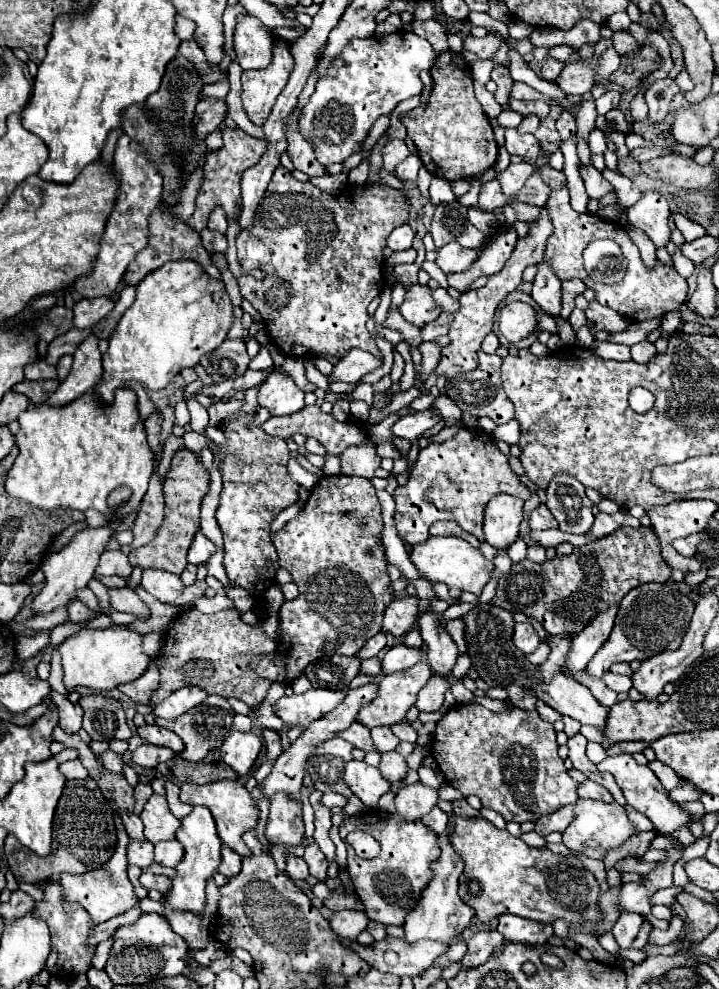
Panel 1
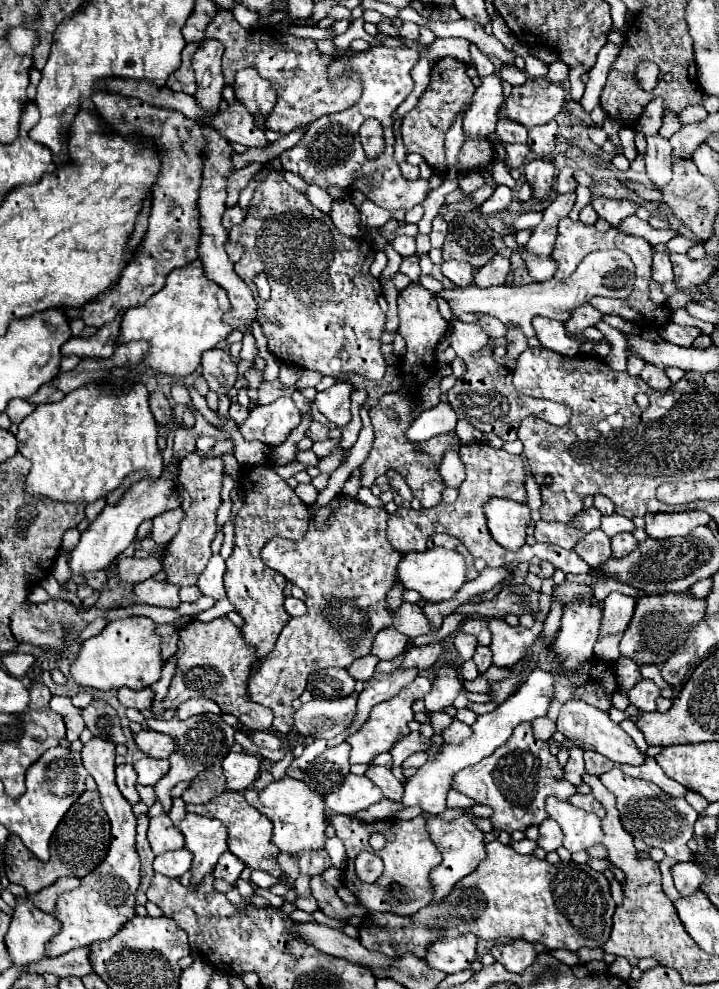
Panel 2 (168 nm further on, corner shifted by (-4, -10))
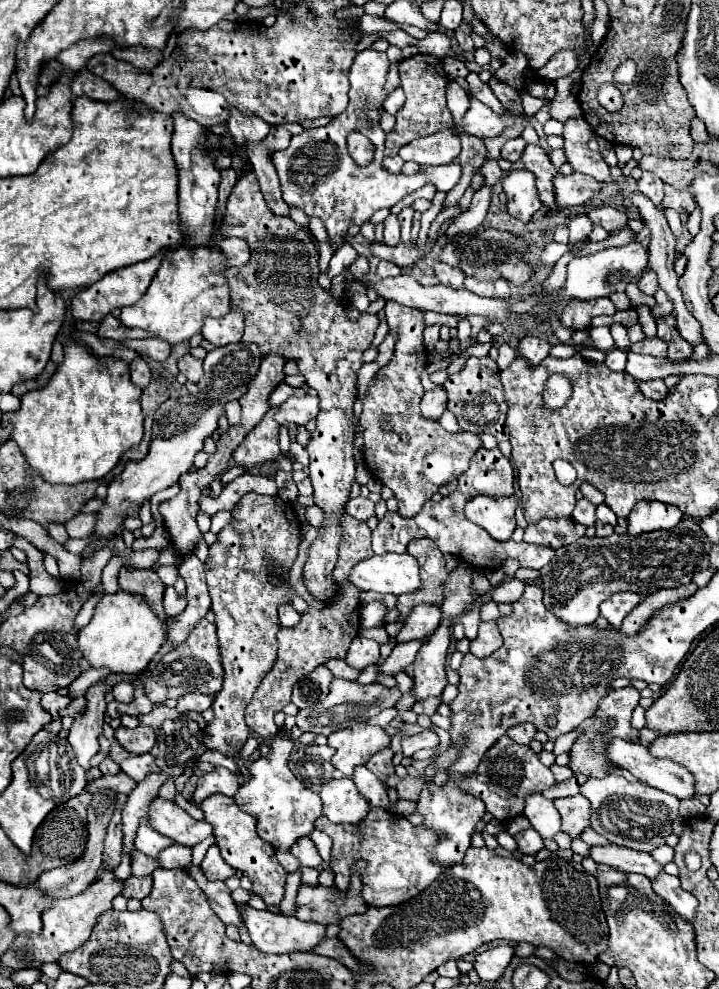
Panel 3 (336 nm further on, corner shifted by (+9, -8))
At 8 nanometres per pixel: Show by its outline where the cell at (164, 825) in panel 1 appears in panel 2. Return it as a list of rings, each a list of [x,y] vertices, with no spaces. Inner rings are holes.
[[[166,813],[150,819],[148,841],[156,855],[184,847],[184,835],[174,827],[174,823],[170,821],[170,817]]]

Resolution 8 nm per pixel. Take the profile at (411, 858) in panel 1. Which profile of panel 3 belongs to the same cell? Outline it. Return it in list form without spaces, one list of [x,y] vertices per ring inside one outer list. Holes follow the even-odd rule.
[[[373,807],[361,825],[335,825],[329,823],[327,817],[321,817],[317,819],[315,827],[325,831],[333,841],[329,867],[335,873],[335,887],[339,891],[345,891],[349,887],[353,861],[363,859],[367,863],[361,873],[361,893],[369,907],[405,903],[441,875],[441,865],[435,865],[435,861],[431,861],[431,847],[435,847],[435,841],[439,841],[439,833],[431,833],[431,829],[425,825],[411,825],[403,815],[393,815],[387,809]]]

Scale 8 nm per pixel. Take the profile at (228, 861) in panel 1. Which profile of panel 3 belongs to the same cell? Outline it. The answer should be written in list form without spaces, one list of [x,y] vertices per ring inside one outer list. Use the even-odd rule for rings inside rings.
[[[217,845],[209,847],[209,851],[201,863],[201,869],[203,869],[205,877],[211,881],[225,881],[225,879],[235,875],[235,869],[223,861]]]

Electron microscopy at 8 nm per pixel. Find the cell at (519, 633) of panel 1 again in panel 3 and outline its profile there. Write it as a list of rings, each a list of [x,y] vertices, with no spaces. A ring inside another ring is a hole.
[[[483,621],[479,627],[477,637],[471,641],[471,653],[475,657],[489,657],[493,651],[497,651],[503,645],[503,637],[497,629],[495,621]]]

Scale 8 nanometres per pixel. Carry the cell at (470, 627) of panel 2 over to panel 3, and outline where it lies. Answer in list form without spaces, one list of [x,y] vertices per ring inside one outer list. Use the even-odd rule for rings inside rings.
[[[471,609],[461,615],[461,623],[465,625],[465,637],[475,639],[477,629],[479,629],[479,609]]]

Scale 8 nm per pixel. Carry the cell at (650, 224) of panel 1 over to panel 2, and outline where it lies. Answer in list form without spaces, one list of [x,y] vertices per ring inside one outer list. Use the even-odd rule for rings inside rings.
[[[654,251],[654,261],[652,261],[652,279],[656,279],[658,283],[666,283],[672,281],[672,263],[668,257],[668,251]]]

